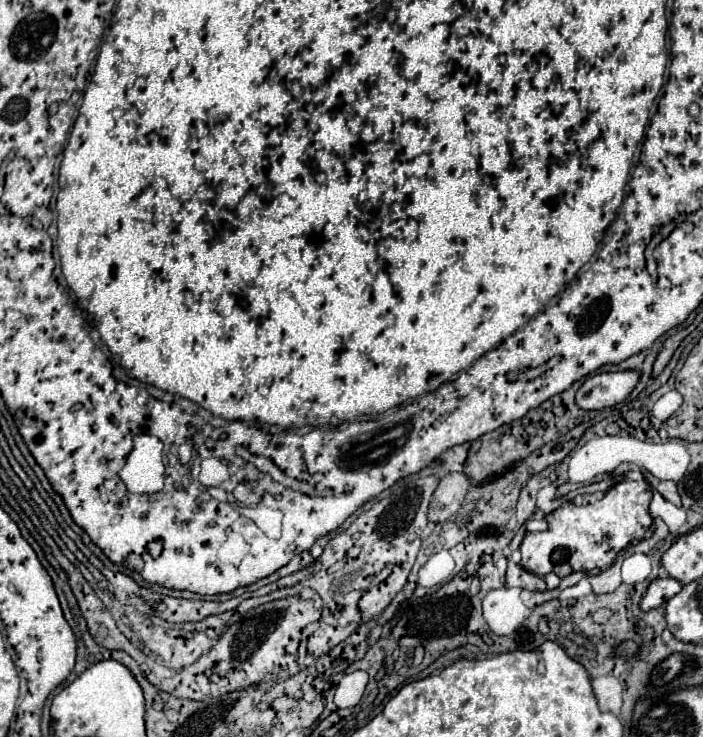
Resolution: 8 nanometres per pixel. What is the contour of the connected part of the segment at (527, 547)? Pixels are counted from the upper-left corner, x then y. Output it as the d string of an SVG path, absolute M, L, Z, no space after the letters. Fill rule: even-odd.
M628 477L604 493L576 495L574 499L566 501L558 513L546 515L546 521L550 523L548 531L528 533L524 537L520 545L522 567L540 577L546 573L558 573L560 577L566 577L566 567L572 571L610 567L616 555L624 551L632 541L642 539L652 525L652 517L648 513L650 499L652 487L644 479L632 481ZM556 551L560 551L560 555L556 555Z

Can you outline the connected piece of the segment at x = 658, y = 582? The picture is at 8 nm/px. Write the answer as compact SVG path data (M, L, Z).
M658 577L650 583L640 607L644 611L648 609L654 609L654 607L660 607L664 605L670 597L674 597L678 591L682 589L682 583L678 579L672 579L672 577Z

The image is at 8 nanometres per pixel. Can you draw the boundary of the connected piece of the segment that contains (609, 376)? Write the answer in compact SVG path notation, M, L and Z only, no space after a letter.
M616 371L598 373L588 377L576 393L576 403L582 409L604 409L624 401L636 387L640 373L636 371Z

